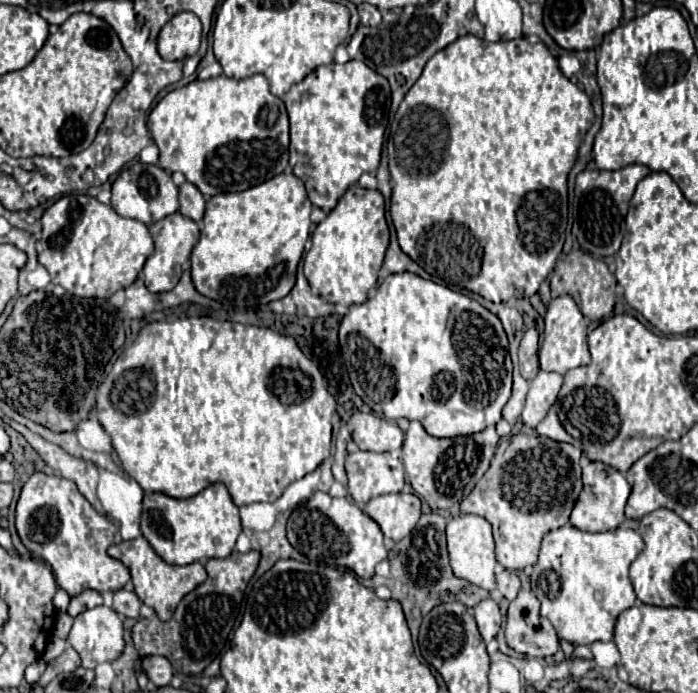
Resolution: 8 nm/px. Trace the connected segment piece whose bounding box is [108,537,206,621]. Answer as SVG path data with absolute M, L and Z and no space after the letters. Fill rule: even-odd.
M136 537L132 541L122 541L118 545L112 545L108 549L108 555L122 561L128 567L136 595L140 597L140 601L144 605L152 607L162 621L168 621L172 617L176 605L180 603L180 599L206 579L206 569L202 563L190 563L184 567L170 565L154 553L154 549L150 547L150 543L144 537Z

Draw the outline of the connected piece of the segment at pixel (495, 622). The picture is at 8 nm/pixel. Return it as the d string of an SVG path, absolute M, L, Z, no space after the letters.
M492 597L482 599L474 607L474 617L476 617L476 623L478 623L480 635L484 637L486 643L490 643L496 637L496 633L498 633L498 629L502 625L502 615L500 615L498 603Z

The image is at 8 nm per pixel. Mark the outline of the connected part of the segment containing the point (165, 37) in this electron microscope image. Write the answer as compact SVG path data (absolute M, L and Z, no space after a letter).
M190 11L176 13L158 35L158 53L162 55L162 59L168 61L186 59L198 51L200 37L200 19Z

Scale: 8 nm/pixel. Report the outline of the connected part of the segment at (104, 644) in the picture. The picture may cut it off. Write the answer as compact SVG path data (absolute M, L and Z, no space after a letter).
M106 605L88 609L74 619L68 643L78 651L84 669L114 661L124 649L122 619Z

